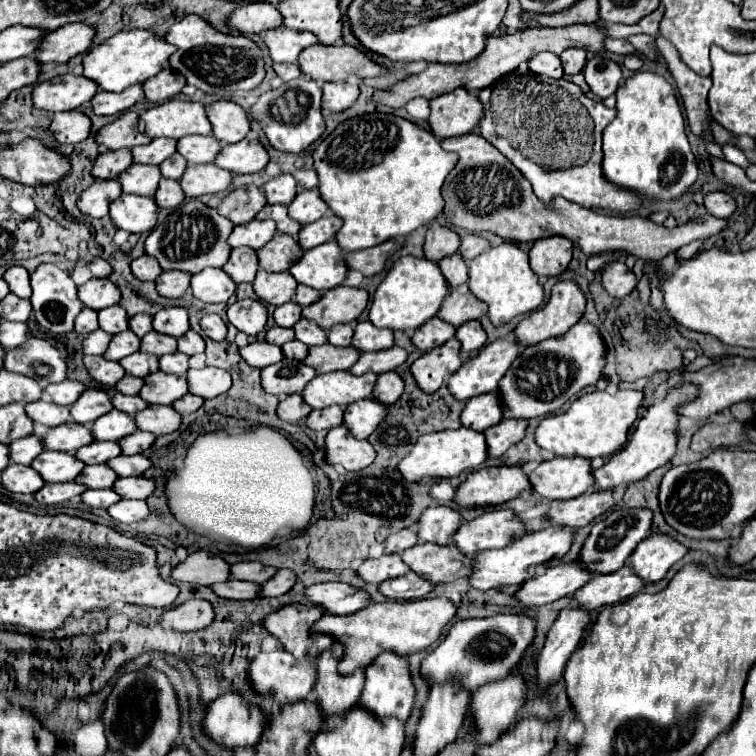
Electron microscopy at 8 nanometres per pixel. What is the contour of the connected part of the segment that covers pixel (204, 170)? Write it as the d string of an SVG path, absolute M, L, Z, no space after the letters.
M194 164L188 166L180 178L180 186L186 198L198 198L204 194L228 190L232 174L216 164Z

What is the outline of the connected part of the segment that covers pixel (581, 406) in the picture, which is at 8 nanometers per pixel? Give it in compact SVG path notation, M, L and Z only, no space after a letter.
M596 390L592 394L584 394L572 402L566 412L544 418L534 432L534 440L540 448L550 450L556 456L582 456L588 460L596 456L610 456L626 442L628 428L638 416L642 398L642 392L638 390L618 390L616 394Z

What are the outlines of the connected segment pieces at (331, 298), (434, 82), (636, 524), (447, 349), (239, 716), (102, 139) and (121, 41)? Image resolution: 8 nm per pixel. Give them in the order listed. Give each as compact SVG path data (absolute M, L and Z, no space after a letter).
M336 286L320 296L318 302L302 310L302 316L316 322L322 330L334 324L346 324L356 320L368 304L368 292L362 288Z
M576 24L576 26L564 26L564 28L526 28L526 30L518 30L512 36L490 36L486 42L486 48L482 50L482 54L478 54L476 60L466 62L464 66L440 66L440 64L428 64L426 70L422 70L420 74L408 76L400 82L396 82L394 86L390 86L388 90L380 90L372 96L372 102L382 104L382 106L390 106L390 108L402 108L406 102L410 102L412 98L436 98L444 92L452 92L456 88L466 88L470 92L480 92L484 86L490 86L490 82L496 82L498 78L502 78L504 74L510 74L512 70L518 68L520 62L526 62L532 54L536 52L544 52L550 50L554 54L562 54L566 48L572 46L580 46L588 52L602 52L604 46L604 32L600 32L596 26L588 26L588 24Z
M618 508L606 520L592 526L590 536L584 542L584 548L578 556L578 562L590 574L612 574L624 566L624 558L632 554L636 544L648 536L652 524L650 510L632 510L632 508Z
M450 338L446 344L422 354L410 366L418 388L424 392L436 392L446 382L446 378L450 378L462 366L458 354L460 342L456 338Z
M236 692L218 696L208 704L202 720L202 730L210 740L230 750L240 746L252 746L258 742L266 724L266 716L256 706L244 704L244 698Z
M128 110L122 112L114 122L102 126L94 134L94 140L98 146L106 146L108 150L118 150L118 148L134 148L148 144L152 138L138 132L138 114Z
M148 30L118 32L112 38L108 38L106 42L90 48L84 54L82 76L96 82L98 88L102 88L106 92L120 92L132 84L142 84L148 78L156 76L156 72L160 72L162 64L168 62L168 56L172 54L172 50L176 50L176 46L168 46L168 42L164 42L164 38L156 38Z

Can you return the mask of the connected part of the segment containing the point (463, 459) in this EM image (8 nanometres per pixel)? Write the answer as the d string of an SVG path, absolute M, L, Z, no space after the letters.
M458 428L458 430L444 430L444 432L432 432L420 436L414 448L410 450L410 454L400 460L398 472L402 474L404 480L410 482L418 482L424 478L438 480L438 478L458 476L464 470L474 470L486 460L488 460L488 452L486 452L484 434L468 428Z

